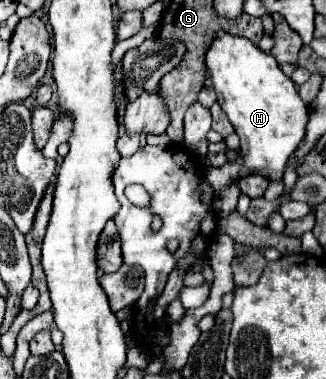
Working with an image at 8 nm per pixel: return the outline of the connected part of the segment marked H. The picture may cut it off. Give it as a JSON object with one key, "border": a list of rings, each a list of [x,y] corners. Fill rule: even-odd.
{"border":[[[220,33],[206,53],[208,75],[214,83],[218,103],[240,137],[238,163],[250,173],[278,181],[284,175],[290,155],[300,147],[310,107],[300,99],[298,85],[282,73],[276,59],[258,49],[252,41]]]}

